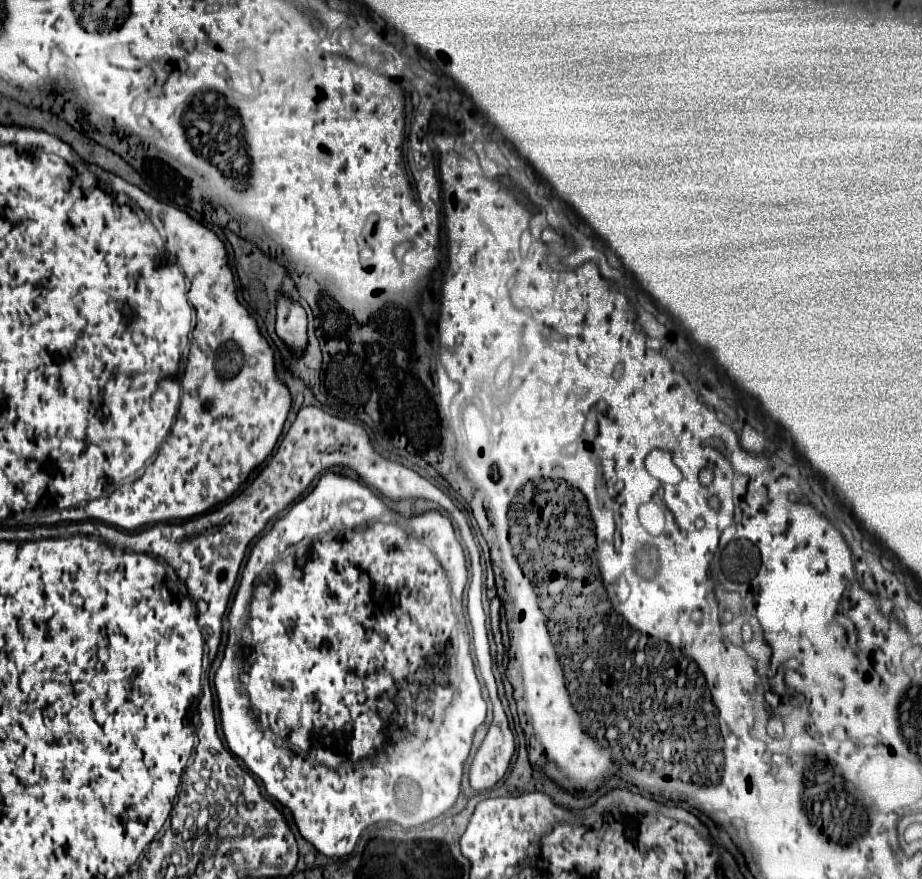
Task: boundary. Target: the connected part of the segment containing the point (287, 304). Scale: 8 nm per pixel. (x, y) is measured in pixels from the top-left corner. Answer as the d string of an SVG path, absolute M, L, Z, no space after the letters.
M280 296L276 312L278 312L276 314L276 334L294 354L304 354L308 346L304 308L298 302L292 302L290 298Z

